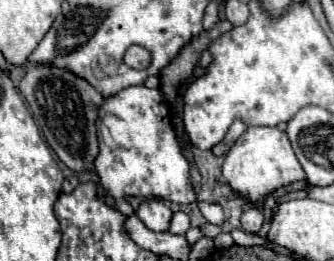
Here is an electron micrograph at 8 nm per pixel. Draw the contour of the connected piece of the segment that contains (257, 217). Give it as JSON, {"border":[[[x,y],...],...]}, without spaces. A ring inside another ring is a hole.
{"border":[[[247,209],[247,211],[243,211],[243,215],[241,215],[241,227],[243,227],[243,231],[247,231],[247,233],[259,233],[261,225],[263,225],[263,213],[259,209]]]}

